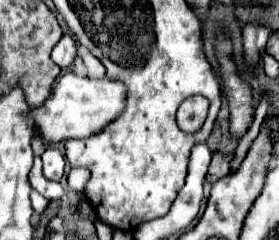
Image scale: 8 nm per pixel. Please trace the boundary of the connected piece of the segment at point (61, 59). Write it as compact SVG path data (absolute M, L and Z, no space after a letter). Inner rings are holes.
M65 34L63 40L57 42L57 46L53 48L51 58L53 58L63 70L69 68L69 66L75 62L75 58L77 58L77 44L75 44L75 40L73 40L71 34Z

